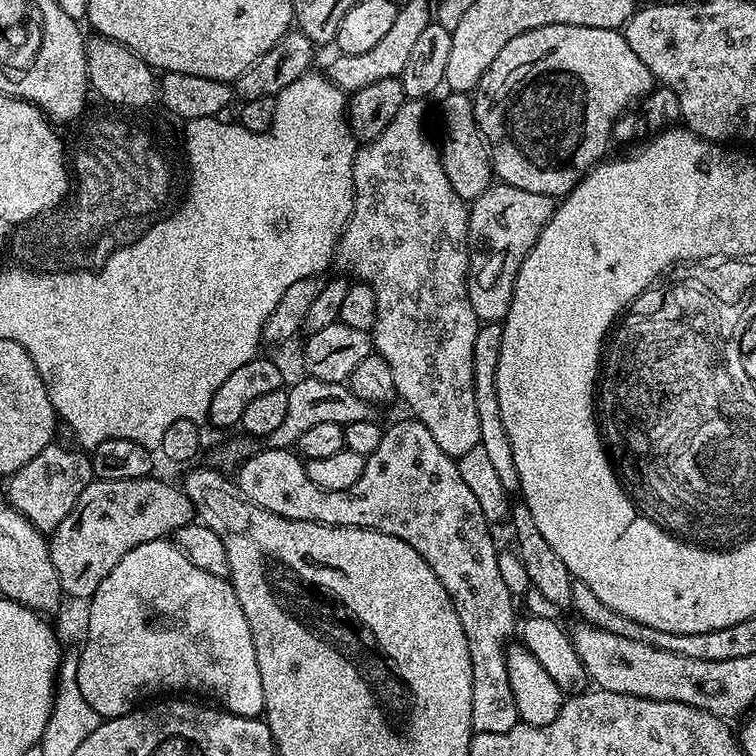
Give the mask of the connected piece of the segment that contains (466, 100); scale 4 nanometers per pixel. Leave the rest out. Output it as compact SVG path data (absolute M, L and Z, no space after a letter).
M448 92L444 100L444 141L439 141L440 161L446 170L454 194L466 202L477 200L494 183L492 157L488 155L488 146L480 135L480 125L472 109L473 101L467 92Z

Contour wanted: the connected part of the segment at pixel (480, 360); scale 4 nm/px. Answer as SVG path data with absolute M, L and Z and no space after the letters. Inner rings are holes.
M484 322L474 338L474 402L478 406L479 446L487 451L491 465L498 474L499 481L508 494L519 493L520 479L518 466L514 466L514 450L510 446L510 434L506 434L506 425L502 423L502 410L498 407L498 354L502 354L503 323Z

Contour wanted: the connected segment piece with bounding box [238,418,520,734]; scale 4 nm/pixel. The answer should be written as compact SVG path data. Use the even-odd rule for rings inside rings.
M407 419L387 425L381 445L366 457L362 478L350 490L327 492L314 486L304 469L305 461L295 451L265 447L253 451L239 465L238 487L251 504L282 518L373 528L418 550L426 558L426 566L438 574L438 582L442 582L462 622L462 630L466 630L474 686L473 733L502 734L516 727L520 718L506 670L508 639L518 632L514 598L498 571L493 529L484 520L473 491L459 474L457 461L434 442L430 430L420 420Z

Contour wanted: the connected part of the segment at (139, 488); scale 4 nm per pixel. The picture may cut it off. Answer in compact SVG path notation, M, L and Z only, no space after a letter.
M134 478L133 480L97 480L82 490L74 510L66 514L66 518L56 531L51 533L50 547L52 549L52 561L54 570L58 570L58 582L60 583L61 593L68 596L84 596L91 598L102 586L102 578L118 566L118 562L134 546L142 546L151 540L162 540L171 537L176 529L193 523L196 516L196 505L188 497L183 487L167 484L164 480L157 478Z

